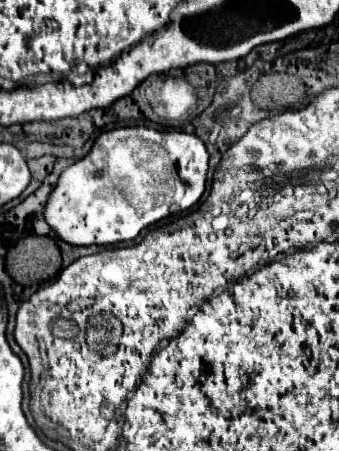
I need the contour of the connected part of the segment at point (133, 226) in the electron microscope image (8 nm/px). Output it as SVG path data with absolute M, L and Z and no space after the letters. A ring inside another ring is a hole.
M142 125L104 131L82 159L60 173L60 179L44 207L44 221L60 241L74 247L132 241L144 227L196 205L206 189L206 173L208 151L196 135L182 131L158 131Z

